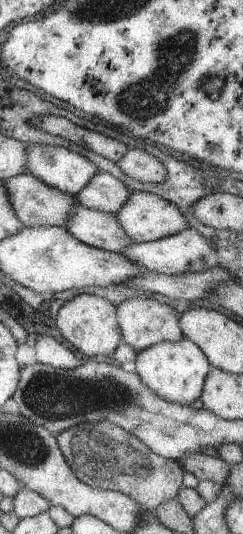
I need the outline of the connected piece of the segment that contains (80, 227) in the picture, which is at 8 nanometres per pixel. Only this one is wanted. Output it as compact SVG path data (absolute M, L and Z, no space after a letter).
M84 205L73 209L67 228L85 243L111 252L122 254L123 249L133 243L123 227L119 227L116 214Z

